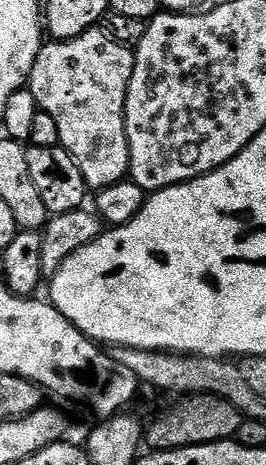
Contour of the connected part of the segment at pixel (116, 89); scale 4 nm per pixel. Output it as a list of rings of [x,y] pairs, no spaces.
[[[100,27],[92,28],[74,40],[53,40],[42,43],[35,66],[31,70],[27,87],[35,98],[38,109],[51,118],[59,129],[60,147],[65,148],[75,158],[79,171],[83,173],[85,187],[100,190],[115,186],[129,176],[129,143],[125,129],[125,103],[127,86],[133,73],[134,49],[107,38]]]

